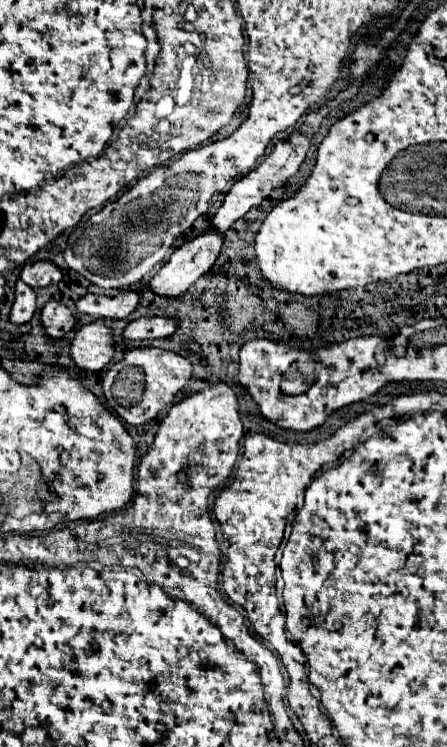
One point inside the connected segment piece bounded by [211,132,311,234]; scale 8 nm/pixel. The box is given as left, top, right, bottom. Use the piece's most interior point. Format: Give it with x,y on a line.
281,165

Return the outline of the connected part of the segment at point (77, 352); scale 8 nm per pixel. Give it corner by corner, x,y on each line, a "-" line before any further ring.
103,320
91,322
75,330
69,356
73,358
75,366
85,372
99,372
105,368
115,354
115,344
109,328

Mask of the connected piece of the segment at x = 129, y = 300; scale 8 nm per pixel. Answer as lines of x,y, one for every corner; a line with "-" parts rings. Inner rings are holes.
119,292
115,298
109,296
97,296
97,294
87,294
77,300
75,308
81,314
89,314
93,318
115,318
123,320
127,318
139,304
139,294
137,292

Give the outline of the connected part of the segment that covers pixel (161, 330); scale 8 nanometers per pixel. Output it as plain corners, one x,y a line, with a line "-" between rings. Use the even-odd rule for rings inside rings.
151,316
139,318
127,324
123,330
123,340
147,340
147,338
169,338
175,332
177,324
171,318

